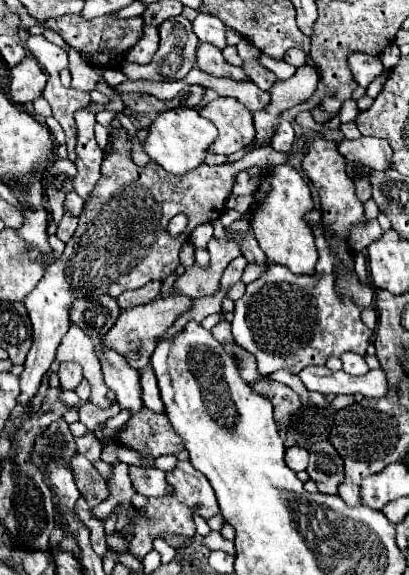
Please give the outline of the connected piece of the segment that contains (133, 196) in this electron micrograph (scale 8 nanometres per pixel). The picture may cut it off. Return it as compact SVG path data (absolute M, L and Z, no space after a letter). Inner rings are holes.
M112 130L112 152L108 154L108 158L102 162L102 176L96 182L90 200L84 204L84 210L80 214L80 224L78 230L74 232L74 236L66 242L64 252L58 256L58 260L54 264L50 264L44 272L44 278L38 282L38 286L34 288L34 292L30 292L26 296L26 310L28 316L32 320L32 334L34 334L34 342L32 348L28 352L26 364L24 364L24 372L20 376L20 396L18 402L22 406L26 406L32 396L38 392L38 386L44 378L44 374L48 372L50 364L54 362L54 352L60 344L60 340L64 338L64 334L70 328L70 306L74 300L82 298L82 296L90 296L90 294L110 294L112 298L118 298L122 292L126 290L136 290L152 280L164 280L168 278L180 264L180 250L182 246L190 240L190 234L196 226L218 220L224 214L224 204L232 192L236 174L244 168L257 166L260 169L266 166L276 166L284 164L288 159L287 153L275 151L271 146L263 146L255 148L247 153L240 160L230 162L230 164L220 164L220 166L208 166L202 164L202 168L194 170L192 174L186 176L174 176L174 174L166 174L166 170L162 170L162 166L148 162L146 166L138 166L134 164L132 156L132 142L130 138L126 138L126 130ZM176 214L188 214L190 222L186 232L182 234L182 240L168 236L166 226L168 220Z

